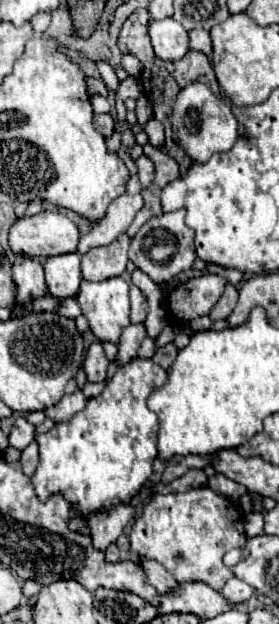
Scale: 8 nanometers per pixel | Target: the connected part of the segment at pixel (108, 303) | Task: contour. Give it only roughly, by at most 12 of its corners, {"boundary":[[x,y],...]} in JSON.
{"boundary":[[122,277],[82,281],[76,299],[100,341],[130,325]]}

